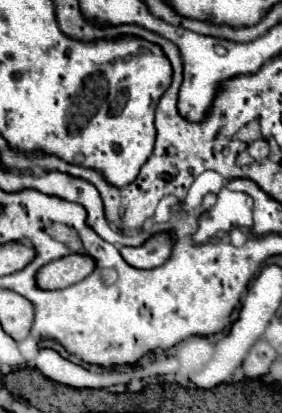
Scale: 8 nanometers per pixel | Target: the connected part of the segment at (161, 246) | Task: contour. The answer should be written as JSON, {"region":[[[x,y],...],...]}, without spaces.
{"region":[[[158,233],[140,247],[118,247],[118,251],[130,267],[154,269],[160,267],[172,253],[172,239],[168,233]]]}

